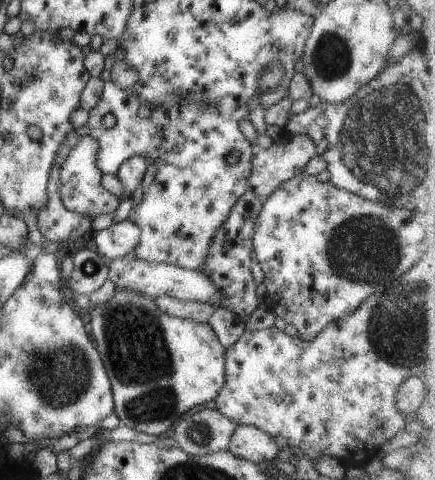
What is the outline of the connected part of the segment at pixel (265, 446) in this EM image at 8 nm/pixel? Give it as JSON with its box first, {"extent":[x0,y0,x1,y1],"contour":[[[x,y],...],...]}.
{"extent":[229,425,279,464],"contour":[[[238,425],[229,444],[234,456],[257,464],[277,458],[279,449],[274,435],[252,425]]]}

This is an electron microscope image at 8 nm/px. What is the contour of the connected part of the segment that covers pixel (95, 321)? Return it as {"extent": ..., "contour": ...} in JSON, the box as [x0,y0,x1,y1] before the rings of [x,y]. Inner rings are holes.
{"extent":[90,288,226,437],"contour":[[[120,288],[107,303],[92,306],[90,310],[90,332],[110,379],[114,413],[121,425],[159,437],[172,428],[187,410],[218,396],[225,381],[226,348],[220,344],[208,323],[170,316],[157,307],[152,297]]]}

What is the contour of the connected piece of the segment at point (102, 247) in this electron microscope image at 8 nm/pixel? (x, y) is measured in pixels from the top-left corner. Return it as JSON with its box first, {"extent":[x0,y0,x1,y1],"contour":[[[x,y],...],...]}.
{"extent":[95,219,141,260],"contour":[[[130,219],[112,223],[108,229],[98,232],[95,245],[110,260],[130,256],[141,241],[141,228]]]}

